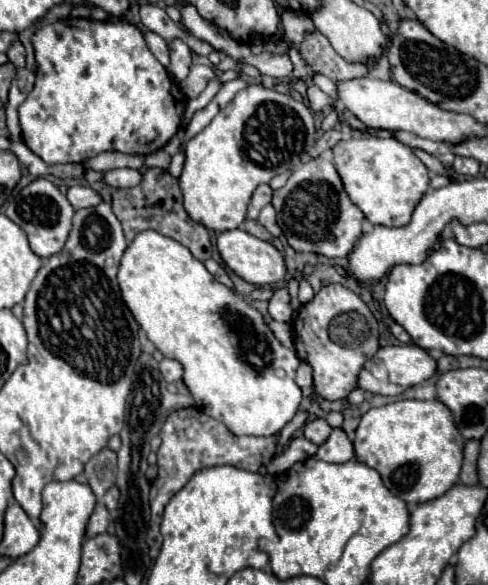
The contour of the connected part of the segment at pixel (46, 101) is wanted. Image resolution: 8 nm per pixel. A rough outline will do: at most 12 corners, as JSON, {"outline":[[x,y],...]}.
{"outline":[[127,21],[33,35],[47,165],[147,155],[187,97]]}

